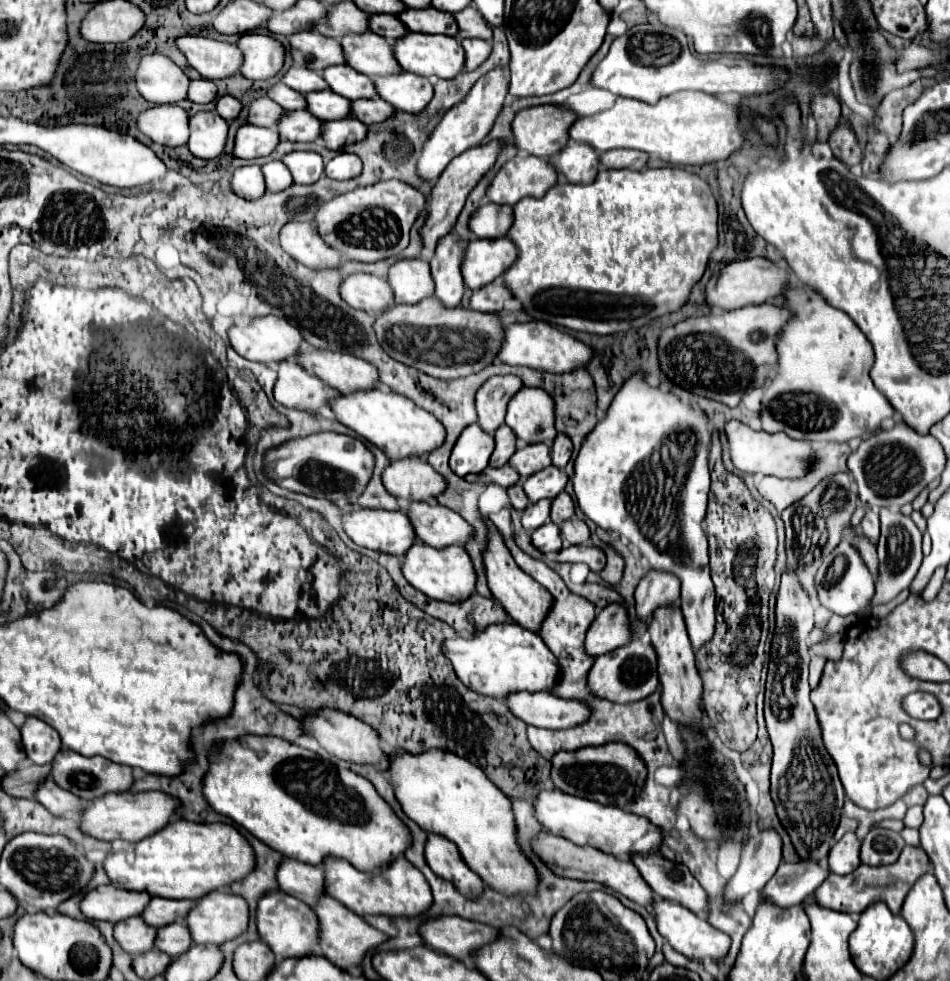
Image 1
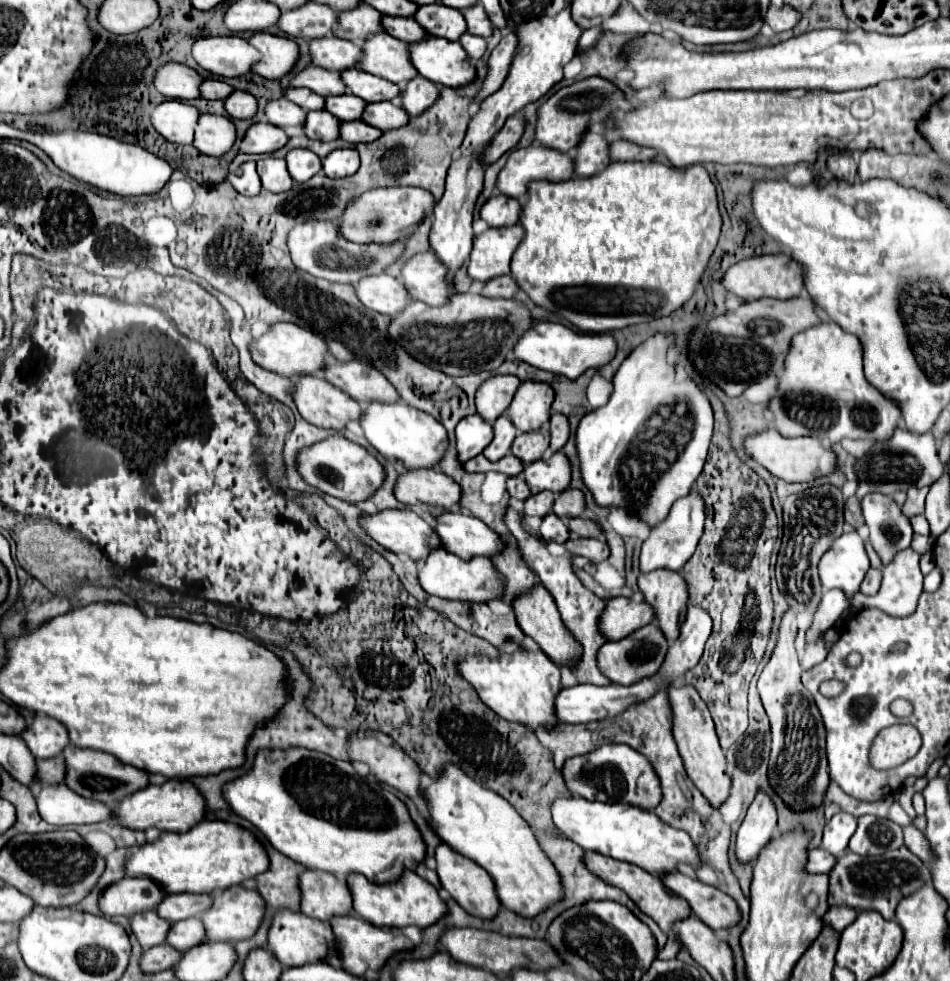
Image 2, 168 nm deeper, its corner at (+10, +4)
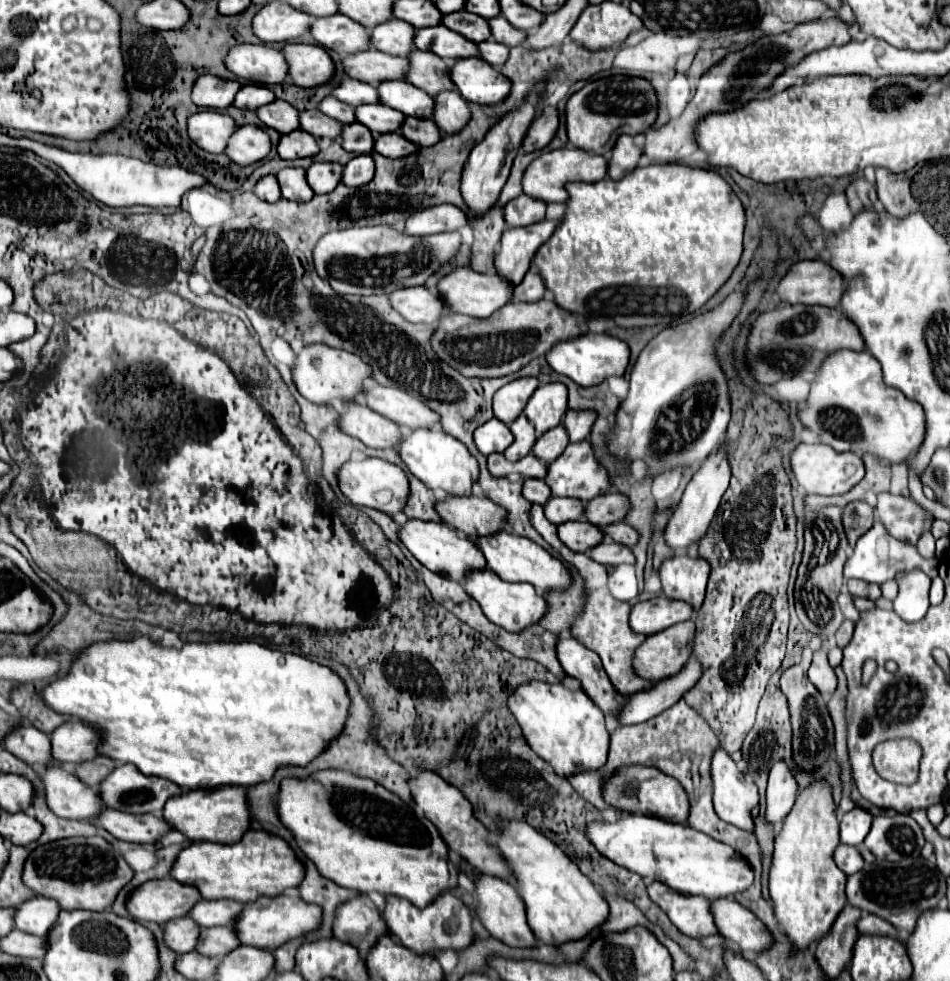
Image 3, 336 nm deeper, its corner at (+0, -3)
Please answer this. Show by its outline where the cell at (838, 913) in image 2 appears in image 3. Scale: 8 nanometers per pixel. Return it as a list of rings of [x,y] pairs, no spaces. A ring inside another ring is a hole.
[[[870,913],[862,915],[856,921],[856,929],[860,929],[860,931],[864,929],[864,933],[870,933],[870,935],[890,935],[890,937],[898,937],[896,929],[890,923],[886,923],[884,919],[878,919],[876,915],[870,915]]]

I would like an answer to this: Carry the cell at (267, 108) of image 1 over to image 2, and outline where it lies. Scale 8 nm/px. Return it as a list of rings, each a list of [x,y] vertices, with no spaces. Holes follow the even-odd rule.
[[[286,98],[270,102],[266,106],[266,116],[268,122],[272,122],[274,126],[304,126],[306,122],[306,110]]]

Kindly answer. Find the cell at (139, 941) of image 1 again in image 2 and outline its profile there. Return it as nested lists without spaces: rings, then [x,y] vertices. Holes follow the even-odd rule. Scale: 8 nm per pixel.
[[[148,910],[148,912],[142,912],[142,914],[136,914],[130,918],[132,922],[132,932],[136,934],[138,942],[142,944],[142,948],[154,948],[154,946],[160,946],[164,944],[166,940],[166,934],[170,930],[170,922],[160,918],[156,912]]]

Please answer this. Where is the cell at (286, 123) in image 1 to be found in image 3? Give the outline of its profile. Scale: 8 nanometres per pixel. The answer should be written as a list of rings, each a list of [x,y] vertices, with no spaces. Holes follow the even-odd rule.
[[[350,123],[342,129],[342,149],[354,153],[370,153],[374,145],[374,135],[362,123]]]

